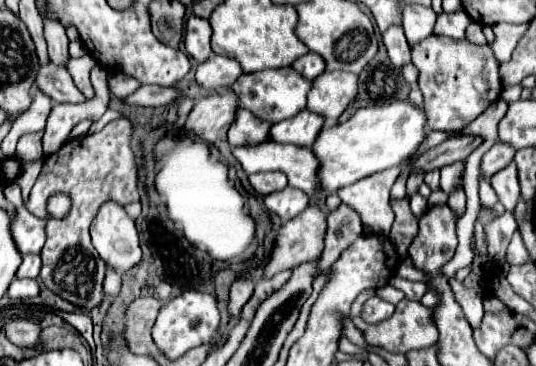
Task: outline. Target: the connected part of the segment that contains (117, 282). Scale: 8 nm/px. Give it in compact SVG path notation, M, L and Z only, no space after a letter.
M108 269L106 271L106 279L104 279L104 293L116 297L120 293L120 285L122 285L120 275L114 269Z

